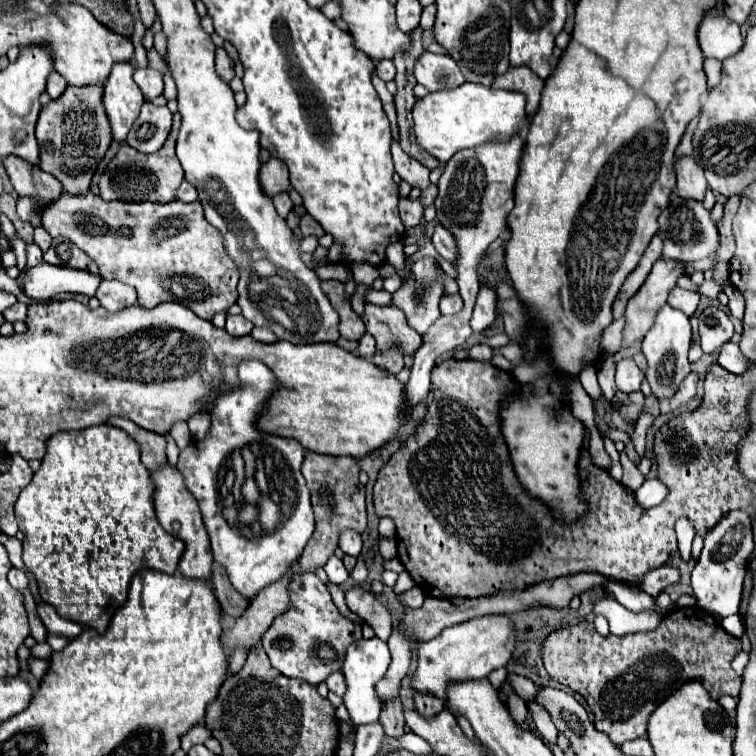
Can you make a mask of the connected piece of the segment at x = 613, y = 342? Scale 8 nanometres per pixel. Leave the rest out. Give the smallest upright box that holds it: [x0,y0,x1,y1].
[601,318,625,354]

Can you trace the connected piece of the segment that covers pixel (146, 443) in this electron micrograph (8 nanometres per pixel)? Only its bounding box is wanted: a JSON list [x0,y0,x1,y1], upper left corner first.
[109,418,167,470]

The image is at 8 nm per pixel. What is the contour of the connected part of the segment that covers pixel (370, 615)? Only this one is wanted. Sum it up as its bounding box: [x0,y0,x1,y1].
[345,586,391,640]

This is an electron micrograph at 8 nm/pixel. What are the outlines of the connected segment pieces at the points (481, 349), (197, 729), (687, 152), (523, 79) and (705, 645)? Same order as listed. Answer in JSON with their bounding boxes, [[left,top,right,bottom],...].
[[469,344,491,362],[181,722,213,752],[675,118,697,158],[493,66,543,116],[543,606,741,746]]

